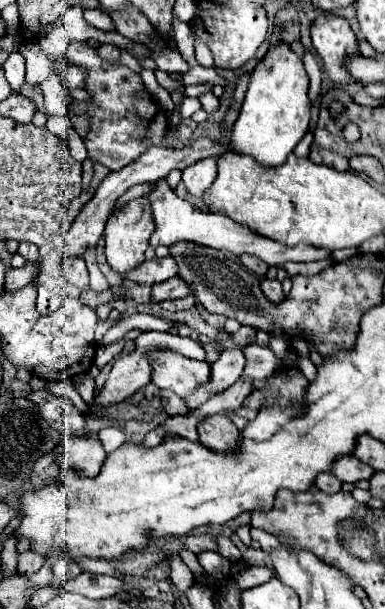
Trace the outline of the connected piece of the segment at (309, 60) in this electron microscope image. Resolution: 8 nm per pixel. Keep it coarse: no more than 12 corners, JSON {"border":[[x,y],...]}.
{"border":[[305,50],[303,64],[311,80],[311,100],[321,90],[321,68],[311,50]]}

